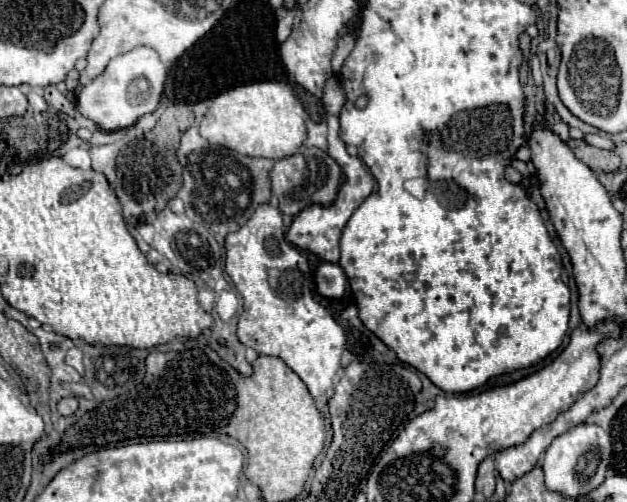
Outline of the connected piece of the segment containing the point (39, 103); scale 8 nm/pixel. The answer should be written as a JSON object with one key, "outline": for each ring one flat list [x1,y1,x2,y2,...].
{"outline":[[32,88,32,90,28,92,28,104,30,104,30,108,36,110,36,112,42,112,44,108,48,108,46,100,42,98,42,90,40,90,40,88]]}

